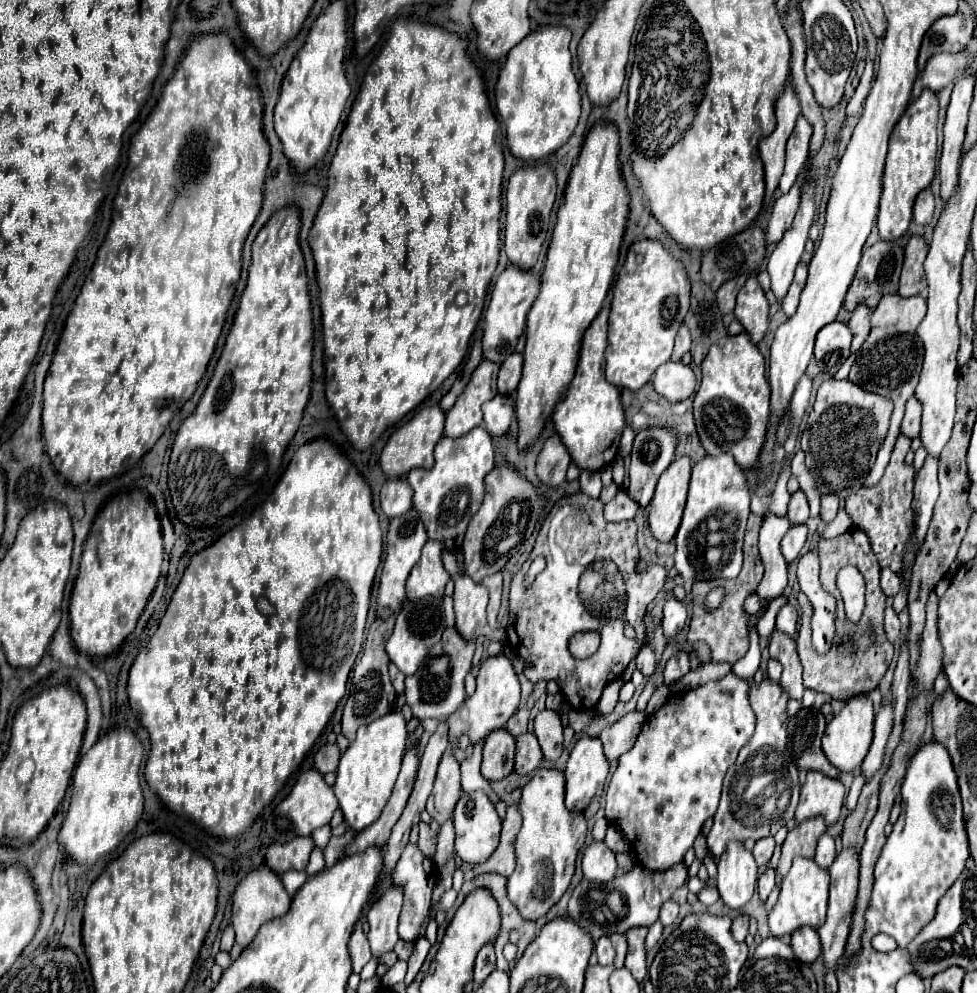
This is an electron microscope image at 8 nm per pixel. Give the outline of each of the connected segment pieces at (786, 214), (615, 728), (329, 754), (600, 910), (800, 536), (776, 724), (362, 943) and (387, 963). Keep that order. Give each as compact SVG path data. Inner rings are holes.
M798 177L794 187L786 195L780 195L772 207L772 217L770 217L770 223L766 229L768 245L776 245L794 219L794 213L798 209L798 183L802 183L802 177Z
M630 711L628 715L624 715L620 721L616 721L612 727L604 729L598 735L598 739L604 743L604 753L608 755L610 761L616 761L634 745L634 739L638 737L644 721L646 721L644 711Z
M324 745L316 755L314 755L314 769L324 773L336 771L338 767L338 759L340 759L340 751L336 745Z
M680 861L662 873L652 873L636 865L630 873L614 877L608 883L588 883L586 879L582 879L570 897L566 917L574 919L592 937L592 941L600 939L602 935L610 937L614 933L626 933L632 927L650 927L654 921L658 921L658 911L662 903L668 901L672 893L686 883L686 877L688 865ZM650 887L654 887L654 899L648 897Z
M792 525L782 539L782 555L790 563L794 561L806 543L806 525Z
M762 681L758 687L752 685L750 689L750 705L756 713L756 731L750 743L742 747L734 767L726 773L722 799L714 815L714 827L708 835L708 849L716 849L710 851L712 855L720 855L728 841L746 841L750 837L762 839L774 835L786 825L788 819L794 819L800 785L798 771L786 755L786 701L788 697L782 693L778 683Z
M362 923L356 925L352 937L350 937L350 953L352 953L352 969L356 975L360 975L362 967L370 961L372 953L370 953L370 945L368 945L368 939L366 935L362 933Z
M390 951L390 953L384 953L384 955L378 959L378 975L382 977L396 961L398 961L398 959L396 959L396 953L392 953L392 951Z

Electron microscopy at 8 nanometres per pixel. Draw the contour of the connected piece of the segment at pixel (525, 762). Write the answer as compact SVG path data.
M524 733L516 737L516 773L528 775L540 767L542 751L538 739L532 733Z

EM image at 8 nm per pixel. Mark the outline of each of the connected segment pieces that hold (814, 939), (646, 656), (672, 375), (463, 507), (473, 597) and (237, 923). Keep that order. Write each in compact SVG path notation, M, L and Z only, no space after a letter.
M802 927L802 931L794 931L790 947L802 963L814 963L820 957L818 933L810 931L810 927Z
M644 645L644 649L638 653L636 657L636 669L644 675L644 677L650 677L654 673L654 667L656 667L656 661L654 661L654 653L650 651L650 647Z
M668 361L656 369L654 391L666 401L684 401L696 387L696 375L690 365Z
M484 427L450 439L442 437L436 445L436 459L430 469L416 467L408 473L408 483L414 489L414 507L426 523L428 537L440 541L448 551L462 547L462 539L472 515L484 501L484 475L494 467L494 441Z
M460 575L454 587L454 611L456 611L456 629L462 637L472 639L486 635L486 603L488 589L482 583L472 581L468 575Z
M262 865L258 869L252 869L238 885L236 891L232 895L232 927L236 931L236 943L246 947L256 931L260 929L262 923L274 919L274 917L282 917L288 907L290 907L290 895L284 889L284 883L278 875L274 875L274 871L270 871L270 867Z

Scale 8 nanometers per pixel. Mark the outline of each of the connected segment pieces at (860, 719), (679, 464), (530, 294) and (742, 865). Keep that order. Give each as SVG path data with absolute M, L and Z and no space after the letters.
M860 697L860 699L850 699L846 703L846 707L834 715L834 719L828 723L824 737L822 737L822 751L826 755L826 759L840 771L840 773L854 773L866 753L868 747L872 743L872 729L874 729L874 711L872 711L872 701L868 697Z
M684 455L674 459L658 479L658 487L648 505L648 523L656 541L670 541L678 531L688 493L690 469L690 459Z
M508 265L496 279L492 289L492 299L484 315L484 357L496 363L502 363L508 355L514 353L518 337L526 325L526 315L540 293L540 279L532 271L524 271L516 265Z
M730 843L718 861L718 891L730 909L742 909L756 891L758 867L742 843Z

